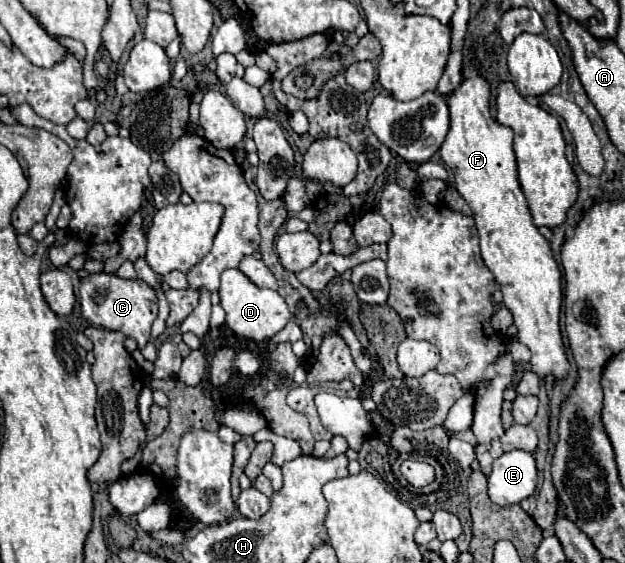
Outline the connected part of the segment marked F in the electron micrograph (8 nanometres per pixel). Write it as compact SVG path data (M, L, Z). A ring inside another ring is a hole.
M470 63L464 69L464 83L450 95L448 107L450 107L450 131L440 147L440 155L444 165L454 173L456 189L466 199L474 213L476 229L480 235L480 251L486 267L492 271L494 279L500 285L500 291L504 295L504 307L512 313L514 325L518 327L518 341L524 343L532 357L530 367L540 377L546 379L548 375L554 381L562 381L570 373L570 363L566 357L566 349L560 335L560 307L562 307L562 275L560 267L554 261L550 243L544 239L544 235L538 231L538 227L532 221L532 215L528 211L528 203L524 199L524 193L518 183L518 169L516 169L516 157L512 149L512 129L502 127L496 123L490 115L490 83L482 79L478 73L478 63Z

